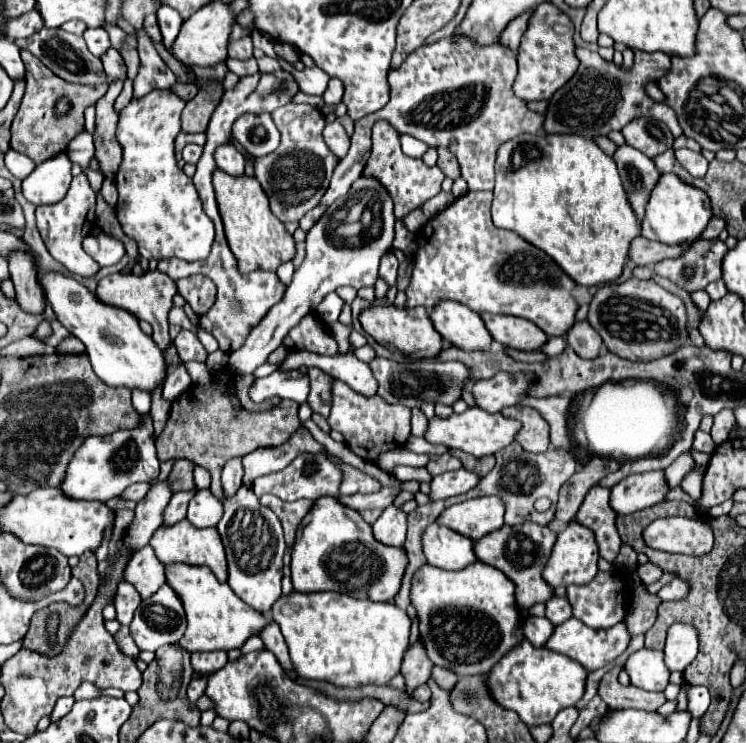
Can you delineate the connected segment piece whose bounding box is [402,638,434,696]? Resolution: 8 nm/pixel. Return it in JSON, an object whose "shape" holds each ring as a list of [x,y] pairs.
{"shape":[[[418,638],[406,652],[402,664],[402,676],[406,678],[406,692],[410,696],[418,684],[424,684],[430,678],[432,668],[434,664],[426,656],[426,646],[422,644],[422,638]]]}

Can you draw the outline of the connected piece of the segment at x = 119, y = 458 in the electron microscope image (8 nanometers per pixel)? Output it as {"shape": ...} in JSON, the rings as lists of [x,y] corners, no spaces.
{"shape":[[[144,414],[136,428],[116,430],[108,436],[88,436],[88,440],[78,448],[78,456],[70,462],[62,490],[66,496],[78,500],[102,500],[122,494],[134,482],[152,482],[160,474],[160,460],[154,446],[154,426],[152,416]]]}

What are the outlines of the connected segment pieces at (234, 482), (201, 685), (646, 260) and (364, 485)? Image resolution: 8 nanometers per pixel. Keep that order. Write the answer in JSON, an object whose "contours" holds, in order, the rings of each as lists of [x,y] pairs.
{"contours":[[[[236,456],[226,462],[226,466],[222,470],[222,486],[224,486],[226,496],[234,496],[236,490],[242,486],[242,474],[244,474],[242,456]]],[[[206,676],[194,678],[194,680],[190,682],[190,688],[188,688],[188,698],[190,698],[190,702],[196,704],[196,700],[204,694],[204,690],[206,690]]],[[[636,236],[636,238],[630,242],[628,258],[630,258],[636,266],[652,266],[652,264],[656,264],[658,260],[680,256],[682,250],[684,250],[684,246],[668,246],[668,244],[662,244],[662,242],[646,240],[644,236]]],[[[342,464],[342,468],[346,468],[346,476],[342,480],[340,494],[356,494],[356,492],[370,494],[370,492],[378,492],[382,488],[382,484],[378,480],[374,480],[372,476],[368,476],[368,474],[364,474],[360,470],[354,470],[346,464]]]]}

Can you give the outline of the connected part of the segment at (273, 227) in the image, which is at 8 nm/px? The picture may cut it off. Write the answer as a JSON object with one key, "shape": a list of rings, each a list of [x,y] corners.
{"shape":[[[216,168],[214,176],[212,176],[212,184],[214,184],[214,192],[216,192],[218,210],[220,210],[220,216],[224,222],[226,240],[238,260],[238,268],[242,274],[248,274],[254,268],[276,270],[282,262],[294,258],[294,254],[296,254],[294,238],[290,234],[286,234],[284,224],[270,212],[268,198],[254,176],[248,176],[248,174],[232,176],[232,174],[226,174],[220,168]]]}

